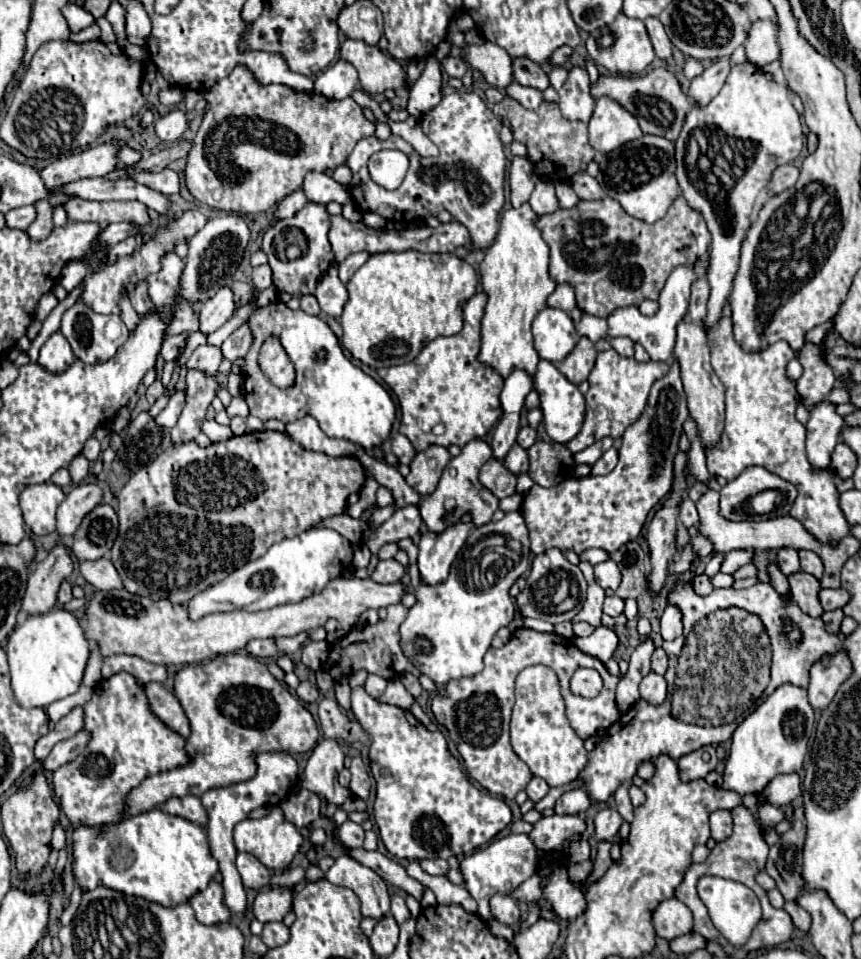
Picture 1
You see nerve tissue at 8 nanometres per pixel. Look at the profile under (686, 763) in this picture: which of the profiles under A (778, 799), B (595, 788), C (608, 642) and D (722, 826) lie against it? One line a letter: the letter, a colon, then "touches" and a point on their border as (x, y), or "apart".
A: apart
B: touches (695, 749)
C: apart
D: apart

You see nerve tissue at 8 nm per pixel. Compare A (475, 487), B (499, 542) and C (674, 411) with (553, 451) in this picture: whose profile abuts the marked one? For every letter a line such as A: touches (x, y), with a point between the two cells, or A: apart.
A: apart
B: apart
C: touches (553, 485)

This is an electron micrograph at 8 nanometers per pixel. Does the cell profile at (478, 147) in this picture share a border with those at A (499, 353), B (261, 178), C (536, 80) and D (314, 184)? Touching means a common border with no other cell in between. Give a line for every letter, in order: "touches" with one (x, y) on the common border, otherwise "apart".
A: touches (497, 233)
B: touches (356, 144)
C: apart
D: touches (350, 192)

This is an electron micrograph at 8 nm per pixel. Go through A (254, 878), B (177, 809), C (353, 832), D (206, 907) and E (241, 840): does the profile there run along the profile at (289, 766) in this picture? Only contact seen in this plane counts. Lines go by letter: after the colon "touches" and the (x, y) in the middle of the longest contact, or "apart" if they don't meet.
A: touches (238, 871)
B: touches (205, 810)
C: apart
D: touches (223, 902)
E: touches (233, 833)

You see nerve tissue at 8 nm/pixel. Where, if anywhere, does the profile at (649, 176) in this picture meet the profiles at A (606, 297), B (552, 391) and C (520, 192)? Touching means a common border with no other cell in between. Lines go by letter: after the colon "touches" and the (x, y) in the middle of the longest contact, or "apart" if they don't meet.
A: touches (637, 217)
B: apart
C: apart

